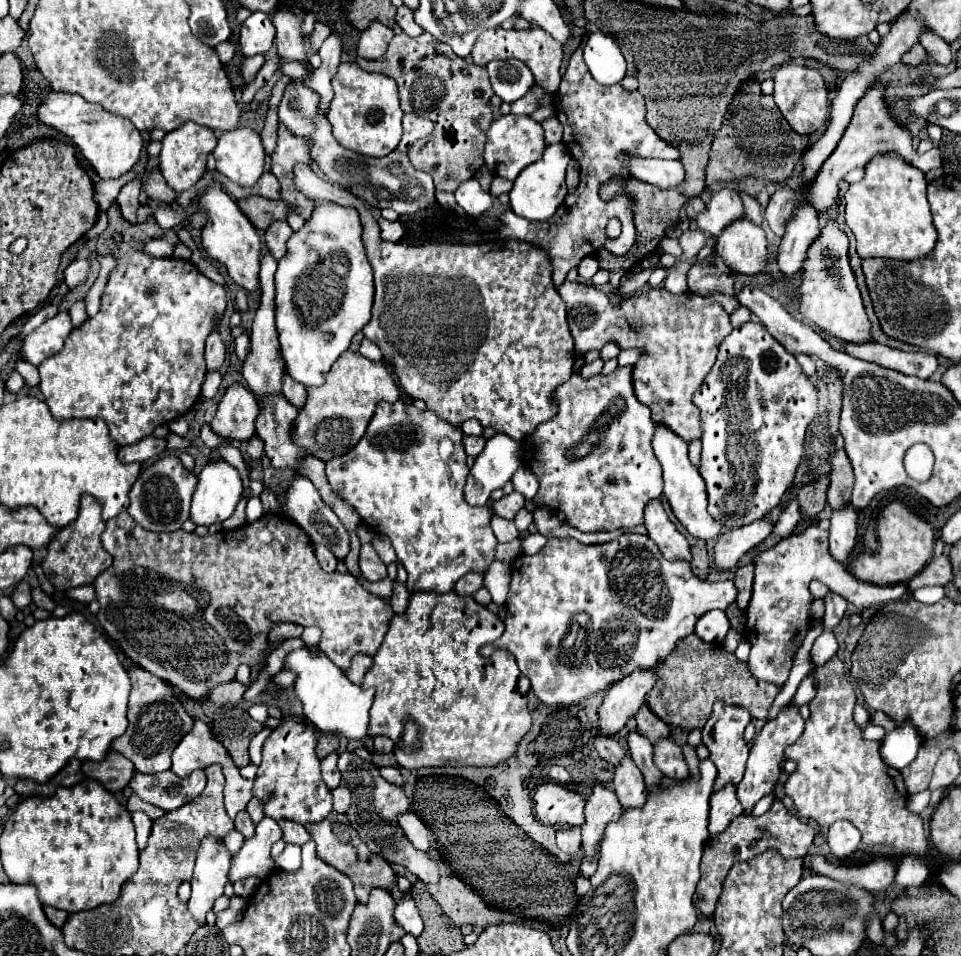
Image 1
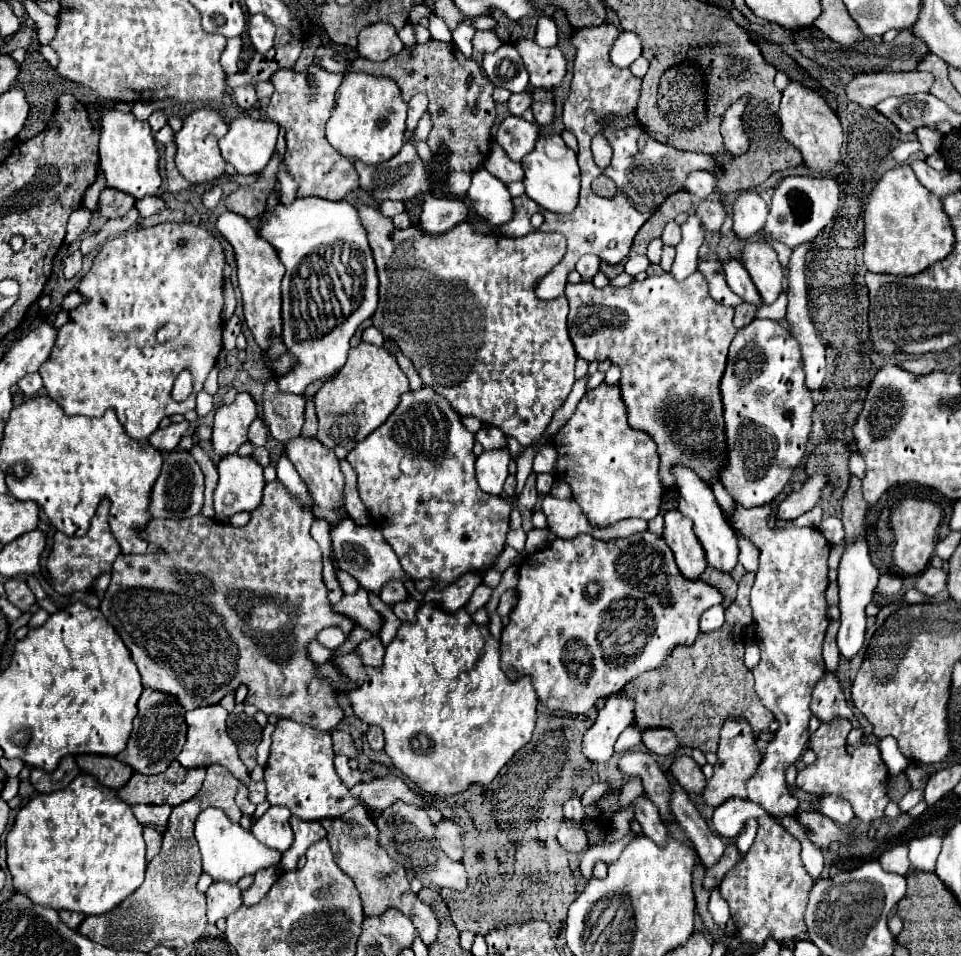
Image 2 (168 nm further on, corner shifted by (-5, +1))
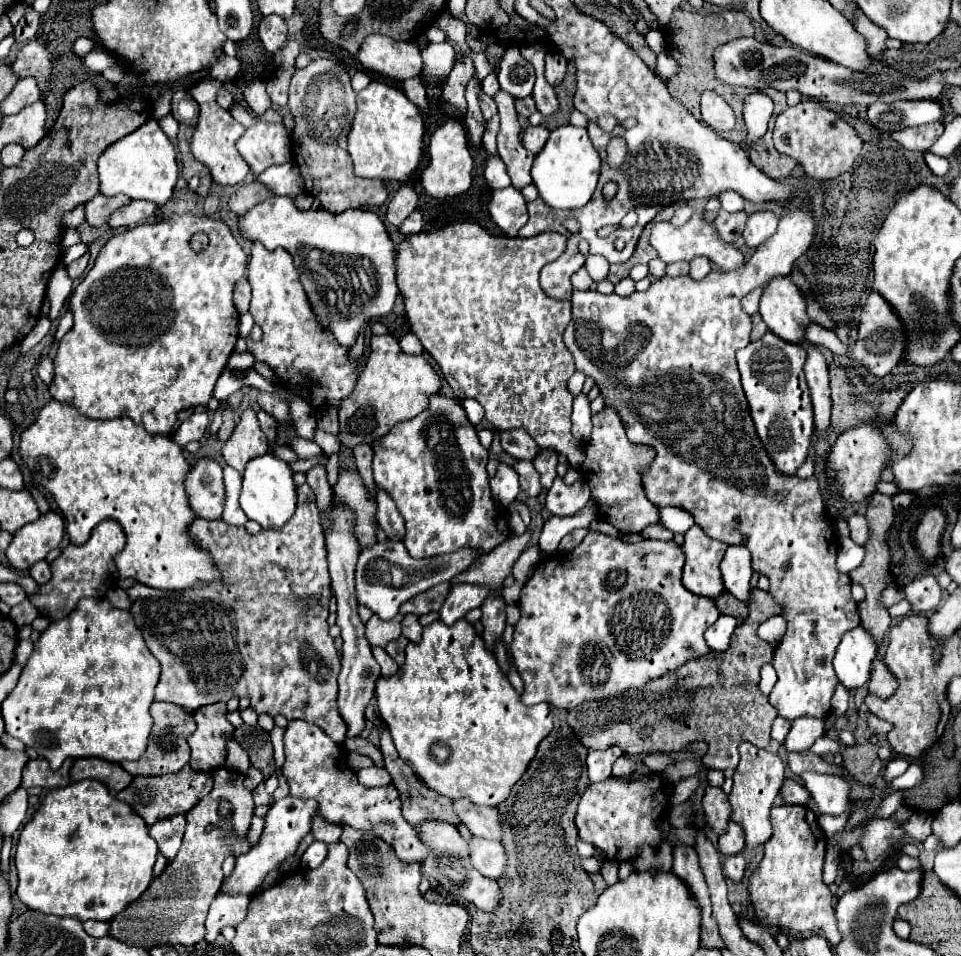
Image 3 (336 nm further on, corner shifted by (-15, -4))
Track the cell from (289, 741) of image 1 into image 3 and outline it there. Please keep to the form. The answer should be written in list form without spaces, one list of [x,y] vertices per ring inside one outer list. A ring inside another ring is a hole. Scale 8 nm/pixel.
[[[290,721],[284,735],[286,763],[282,767],[284,777],[290,785],[292,797],[314,797],[318,801],[318,813],[338,825],[350,825],[360,831],[372,831],[376,837],[386,841],[400,861],[422,863],[430,855],[428,845],[420,841],[416,827],[402,817],[402,801],[394,785],[364,787],[352,769],[346,765],[346,753],[326,733],[306,721]]]

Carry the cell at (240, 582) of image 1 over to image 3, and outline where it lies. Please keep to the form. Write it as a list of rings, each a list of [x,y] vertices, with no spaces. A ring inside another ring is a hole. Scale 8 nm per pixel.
[[[300,485],[298,487],[298,507],[294,517],[280,529],[268,529],[268,531],[260,531],[256,535],[246,533],[244,527],[232,527],[228,523],[224,523],[222,519],[216,521],[208,521],[208,519],[196,519],[192,529],[188,531],[192,533],[190,537],[194,537],[208,553],[212,553],[218,569],[222,571],[222,575],[226,577],[226,583],[208,583],[208,585],[196,585],[194,589],[186,589],[186,591],[158,591],[152,587],[146,587],[142,583],[134,583],[128,589],[128,595],[132,599],[132,615],[136,619],[138,629],[144,635],[144,641],[148,645],[148,649],[152,651],[152,655],[160,661],[162,665],[162,675],[160,681],[156,685],[156,701],[168,701],[168,703],[176,703],[182,705],[190,711],[196,711],[202,705],[208,703],[216,703],[216,701],[228,701],[230,697],[250,697],[252,705],[256,709],[256,713],[270,713],[272,717],[276,715],[284,715],[286,719],[302,719],[306,723],[318,725],[332,741],[342,743],[344,733],[346,733],[346,725],[340,719],[338,713],[338,705],[336,705],[336,697],[338,697],[338,673],[340,673],[340,653],[336,651],[332,637],[328,635],[328,601],[332,597],[330,591],[330,577],[328,577],[328,563],[326,563],[326,549],[324,549],[324,533],[320,527],[320,519],[318,519],[318,507],[316,507],[316,497],[314,491],[310,489],[310,485]]]

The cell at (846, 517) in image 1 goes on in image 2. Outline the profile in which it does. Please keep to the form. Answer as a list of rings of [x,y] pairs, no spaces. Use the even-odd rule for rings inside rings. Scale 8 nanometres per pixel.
[[[864,536],[854,538],[852,542],[844,544],[844,554],[840,558],[840,568],[838,568],[838,586],[840,586],[840,630],[838,630],[838,648],[840,654],[846,658],[852,658],[854,654],[860,652],[862,642],[864,642],[864,630],[866,630],[866,614],[864,608],[872,602],[874,598],[874,588],[878,582],[880,572],[876,566],[870,562],[868,556],[868,544]]]

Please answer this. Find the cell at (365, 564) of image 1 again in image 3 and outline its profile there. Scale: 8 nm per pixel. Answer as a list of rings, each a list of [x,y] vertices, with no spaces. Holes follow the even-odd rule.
[[[440,583],[432,589],[428,589],[426,593],[420,593],[416,597],[412,597],[412,601],[406,601],[400,607],[402,615],[414,613],[414,615],[424,615],[424,613],[432,613],[432,611],[440,611],[440,605],[444,603],[444,597],[448,597],[452,585],[450,583]]]

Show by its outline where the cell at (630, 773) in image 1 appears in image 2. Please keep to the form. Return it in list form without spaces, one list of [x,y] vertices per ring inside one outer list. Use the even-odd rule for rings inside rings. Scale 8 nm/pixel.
[[[642,794],[632,804],[634,804],[634,818],[640,822],[642,834],[650,836],[656,844],[664,844],[666,842],[666,828],[662,824],[658,808],[652,804],[652,800]]]

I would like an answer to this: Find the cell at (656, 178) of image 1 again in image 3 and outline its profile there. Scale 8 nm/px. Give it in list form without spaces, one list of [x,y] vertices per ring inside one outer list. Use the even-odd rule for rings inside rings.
[[[724,191],[718,197],[720,197],[722,209],[726,209],[726,211],[742,211],[744,209],[746,201],[738,193],[734,193],[734,191]]]

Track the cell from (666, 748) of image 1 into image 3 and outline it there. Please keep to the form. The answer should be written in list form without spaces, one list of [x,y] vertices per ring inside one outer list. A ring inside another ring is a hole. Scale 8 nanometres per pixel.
[[[706,787],[702,807],[706,813],[708,825],[714,829],[714,833],[722,835],[726,831],[726,825],[728,825],[730,815],[732,815],[728,795],[720,787]]]

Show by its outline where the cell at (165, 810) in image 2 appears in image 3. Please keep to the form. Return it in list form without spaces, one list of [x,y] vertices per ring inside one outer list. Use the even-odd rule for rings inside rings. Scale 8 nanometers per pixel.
[[[176,815],[170,819],[158,821],[150,827],[150,835],[152,839],[156,839],[158,849],[166,857],[166,861],[172,861],[176,857],[184,837],[184,825],[186,825],[184,815]]]

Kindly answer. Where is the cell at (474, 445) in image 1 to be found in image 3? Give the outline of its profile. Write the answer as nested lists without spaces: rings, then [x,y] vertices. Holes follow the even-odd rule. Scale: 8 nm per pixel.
[[[524,429],[502,431],[500,437],[502,437],[502,441],[500,441],[502,449],[516,459],[534,459],[540,449],[536,445],[536,441],[532,441],[532,437]]]

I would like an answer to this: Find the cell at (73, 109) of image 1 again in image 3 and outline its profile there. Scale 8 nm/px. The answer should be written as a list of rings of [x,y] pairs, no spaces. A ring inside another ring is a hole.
[[[154,119],[146,121],[134,133],[126,135],[124,139],[110,145],[98,159],[98,175],[100,175],[100,193],[110,195],[126,195],[130,199],[146,199],[156,203],[158,207],[166,205],[172,197],[176,179],[178,179],[178,165],[176,165],[176,151],[164,131],[158,127]]]

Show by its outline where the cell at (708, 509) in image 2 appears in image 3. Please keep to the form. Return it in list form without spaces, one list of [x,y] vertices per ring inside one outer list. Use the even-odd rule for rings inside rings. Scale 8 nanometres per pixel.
[[[728,547],[726,555],[720,565],[722,577],[724,577],[724,587],[728,593],[738,597],[744,603],[750,603],[752,597],[752,587],[750,587],[750,577],[752,577],[752,563],[750,563],[750,553],[744,547]]]

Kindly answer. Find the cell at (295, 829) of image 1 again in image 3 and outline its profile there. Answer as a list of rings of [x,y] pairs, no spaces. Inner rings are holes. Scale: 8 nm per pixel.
[[[314,815],[314,823],[312,823],[312,835],[318,841],[324,843],[338,843],[340,835],[342,835],[342,827],[330,821],[324,821],[324,817]]]

